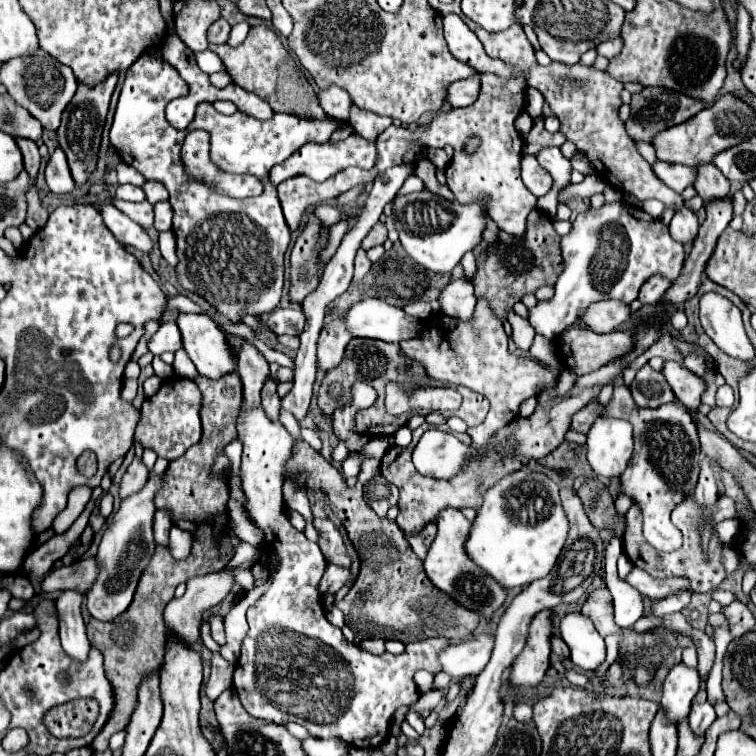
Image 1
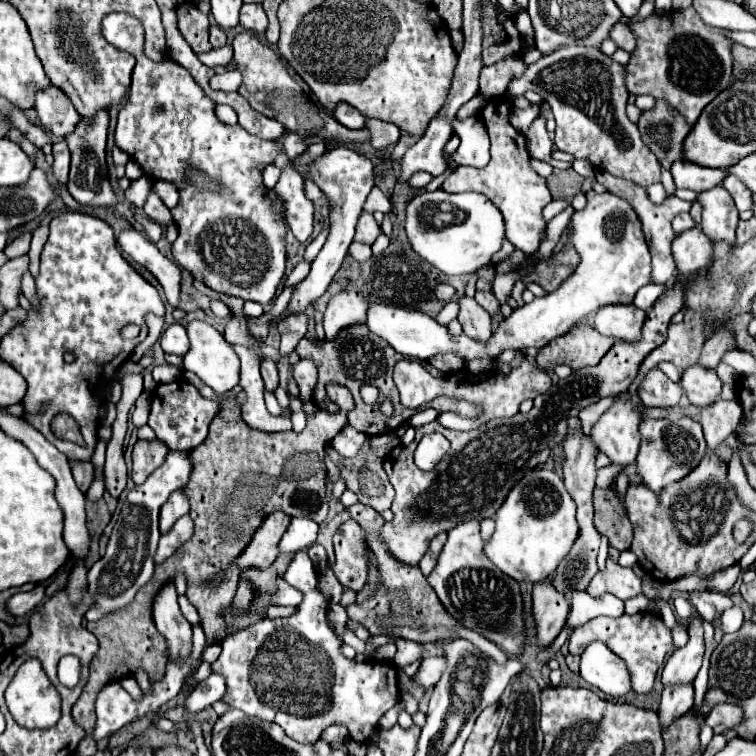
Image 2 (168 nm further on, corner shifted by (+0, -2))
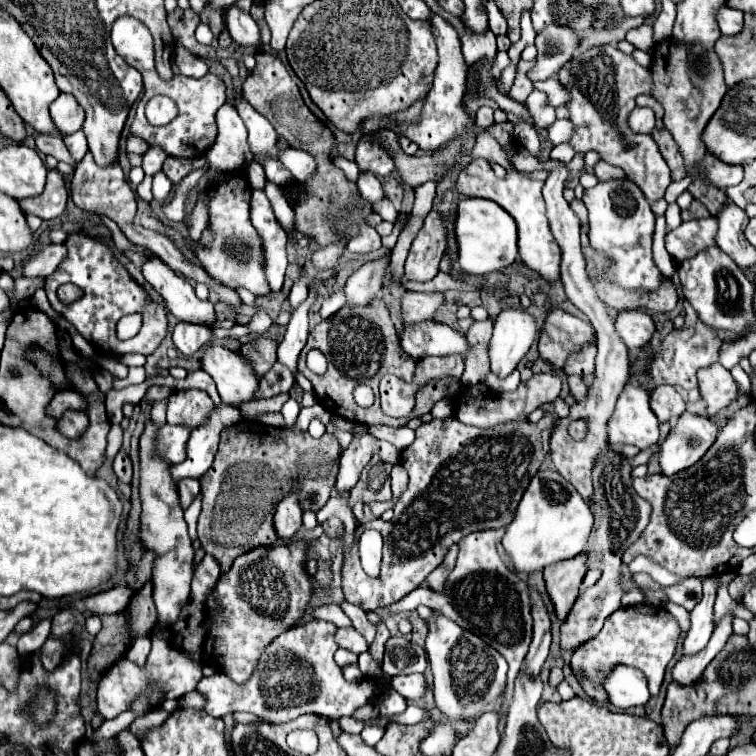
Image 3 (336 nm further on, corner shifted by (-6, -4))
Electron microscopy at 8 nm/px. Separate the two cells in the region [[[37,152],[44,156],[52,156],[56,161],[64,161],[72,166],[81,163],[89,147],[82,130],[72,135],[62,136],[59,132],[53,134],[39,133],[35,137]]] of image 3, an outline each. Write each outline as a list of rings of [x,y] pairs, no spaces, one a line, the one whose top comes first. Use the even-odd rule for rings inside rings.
[[[78,130],[75,133],[72,133],[72,135],[63,136],[63,141],[66,144],[72,159],[74,159],[75,164],[81,163],[85,154],[89,151],[87,139],[84,136],[83,131]]]
[[[59,132],[53,134],[39,133],[35,137],[37,152],[44,156],[52,156],[56,161],[64,161],[75,166],[75,161],[68,152],[68,148],[63,141],[63,136]]]

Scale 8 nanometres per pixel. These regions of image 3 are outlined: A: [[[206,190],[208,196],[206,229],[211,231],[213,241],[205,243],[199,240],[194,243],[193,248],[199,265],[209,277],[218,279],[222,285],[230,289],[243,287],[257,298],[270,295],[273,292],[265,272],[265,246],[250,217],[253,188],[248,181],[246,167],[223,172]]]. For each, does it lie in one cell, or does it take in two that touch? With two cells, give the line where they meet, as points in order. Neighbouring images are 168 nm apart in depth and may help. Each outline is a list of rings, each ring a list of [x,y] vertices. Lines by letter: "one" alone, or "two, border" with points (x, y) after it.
A: one

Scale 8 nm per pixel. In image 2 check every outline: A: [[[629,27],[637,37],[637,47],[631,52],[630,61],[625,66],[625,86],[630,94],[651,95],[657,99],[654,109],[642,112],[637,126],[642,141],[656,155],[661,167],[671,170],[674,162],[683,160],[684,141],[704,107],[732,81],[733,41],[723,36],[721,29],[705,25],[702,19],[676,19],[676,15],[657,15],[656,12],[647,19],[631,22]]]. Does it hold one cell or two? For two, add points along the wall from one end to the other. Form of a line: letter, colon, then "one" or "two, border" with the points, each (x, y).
A: two, border (657, 100), (661, 99), (667, 102), (683, 117), (690, 128)

